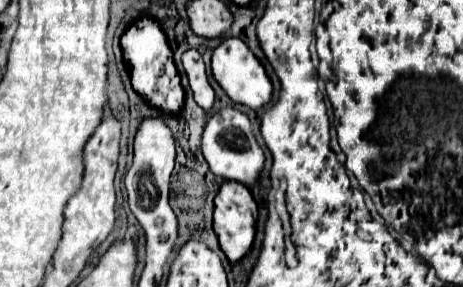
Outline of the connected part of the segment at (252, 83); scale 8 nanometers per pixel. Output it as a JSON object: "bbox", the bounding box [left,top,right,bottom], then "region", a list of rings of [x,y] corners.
{"bbox":[212,37,272,109],"region":[[[226,37],[214,49],[214,53],[212,53],[212,75],[234,103],[242,103],[250,109],[264,107],[272,97],[272,83],[270,83],[262,63],[254,57],[254,53],[248,49],[248,45],[242,39]]]}

